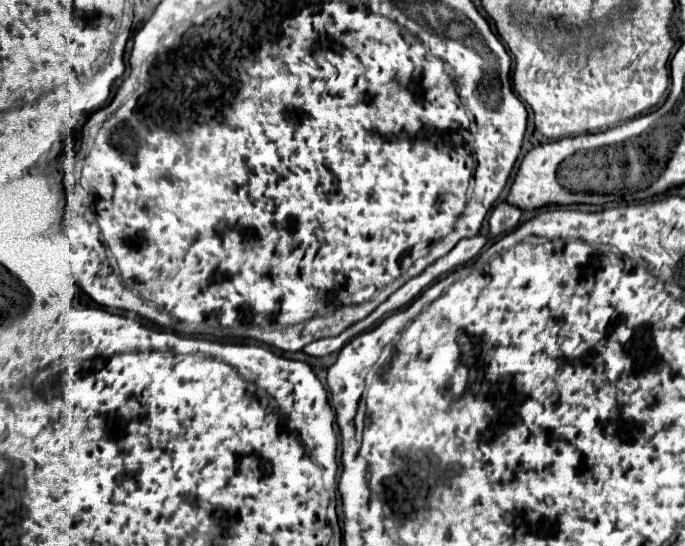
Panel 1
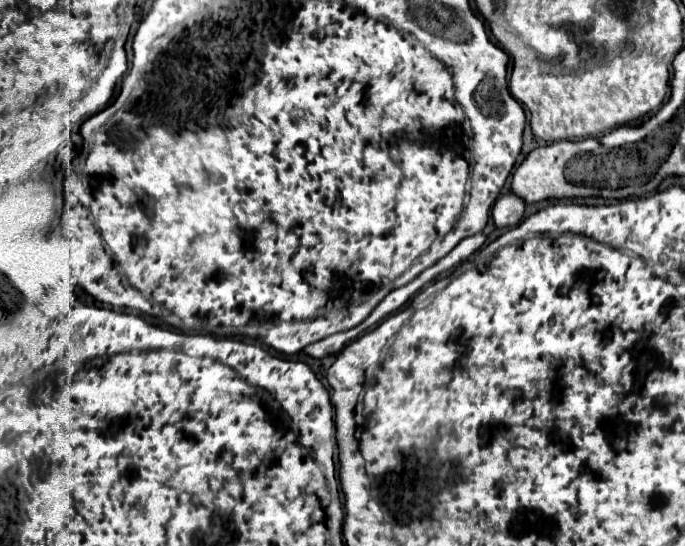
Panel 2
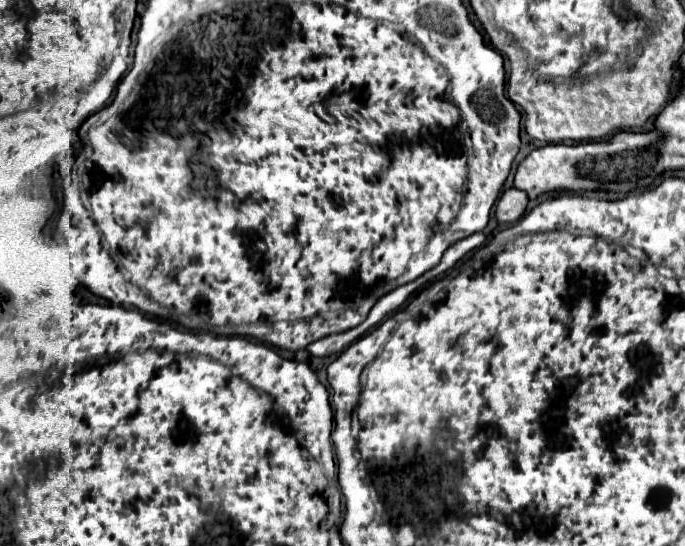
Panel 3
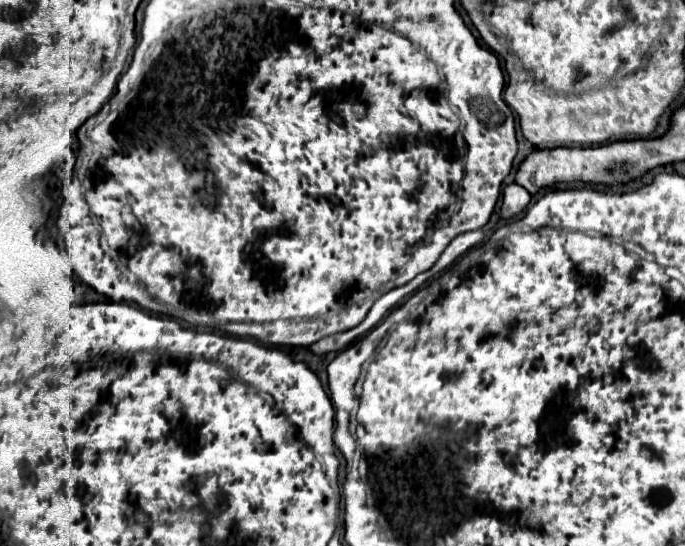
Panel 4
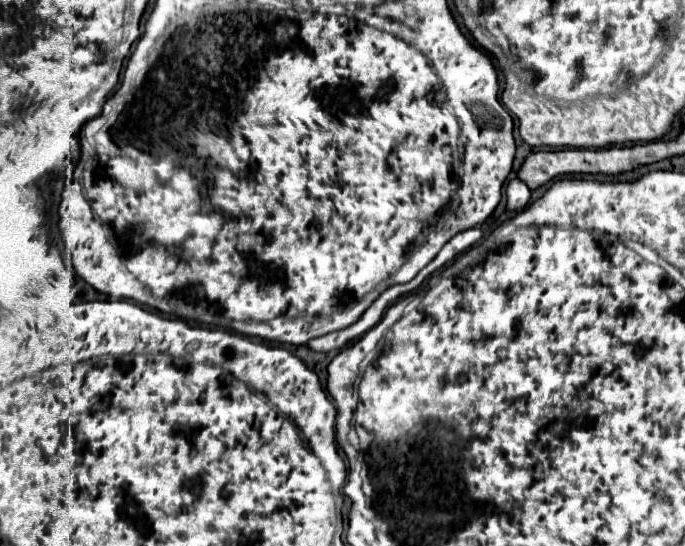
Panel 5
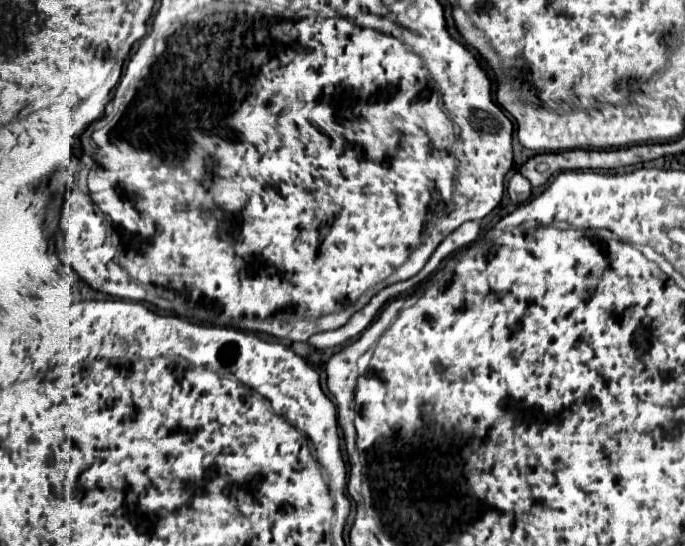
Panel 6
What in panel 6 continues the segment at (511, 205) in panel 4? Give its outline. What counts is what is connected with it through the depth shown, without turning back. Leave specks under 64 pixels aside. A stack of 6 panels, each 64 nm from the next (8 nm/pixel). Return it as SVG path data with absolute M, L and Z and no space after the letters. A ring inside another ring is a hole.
M516 172L508 182L508 194L512 202L518 202L518 204L526 202L530 198L530 182L520 172Z

